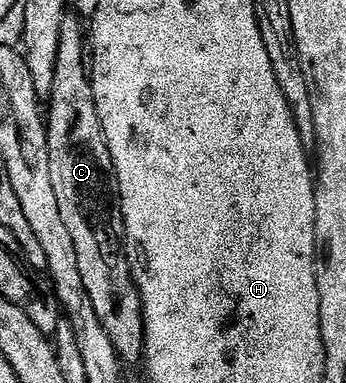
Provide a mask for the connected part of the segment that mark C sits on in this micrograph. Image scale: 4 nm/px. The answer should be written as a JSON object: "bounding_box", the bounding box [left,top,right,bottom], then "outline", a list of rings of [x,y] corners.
{"bounding_box":[47,16,145,367],"outline":[[[66,16],[63,26],[59,28],[59,60],[55,64],[55,84],[51,84],[47,99],[47,129],[51,185],[55,187],[55,200],[59,200],[63,224],[67,224],[67,232],[71,232],[71,240],[75,244],[75,257],[79,260],[79,276],[83,276],[83,288],[87,288],[91,308],[95,308],[95,316],[99,316],[103,328],[107,328],[107,336],[111,336],[111,344],[115,344],[122,363],[126,367],[133,366],[136,362],[138,365],[145,356],[145,317],[141,307],[141,293],[129,266],[115,164],[111,160],[103,124],[99,120],[99,108],[95,108],[91,70],[87,65],[87,26],[77,16]]]}

